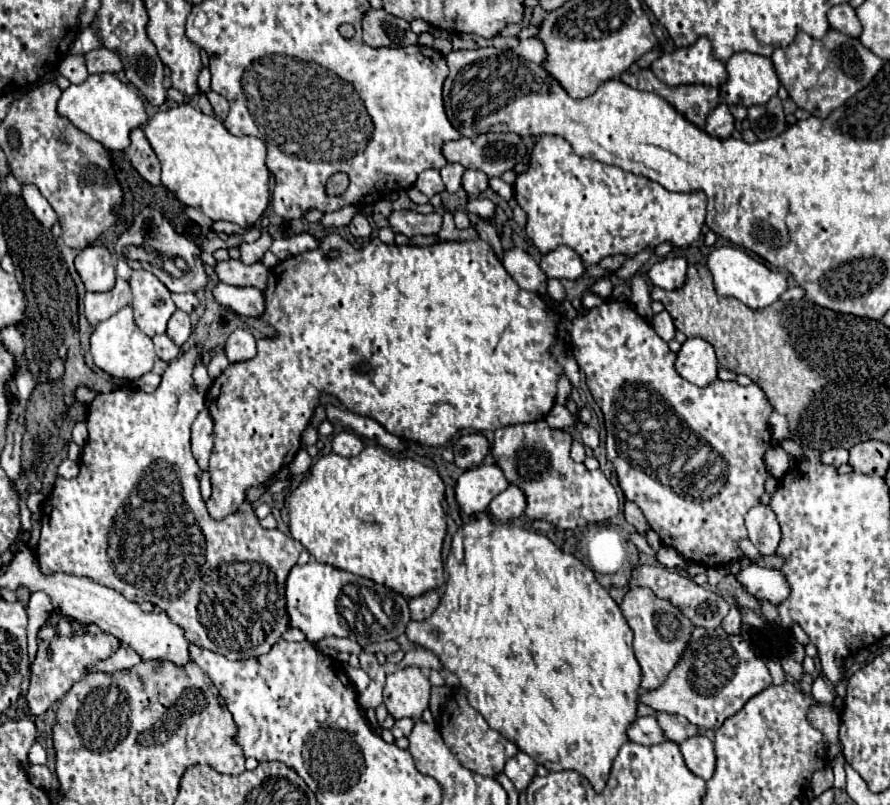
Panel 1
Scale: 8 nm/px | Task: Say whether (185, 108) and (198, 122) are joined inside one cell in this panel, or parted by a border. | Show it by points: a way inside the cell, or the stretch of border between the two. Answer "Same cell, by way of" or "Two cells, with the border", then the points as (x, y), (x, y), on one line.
Same cell, by way of (197, 119)

